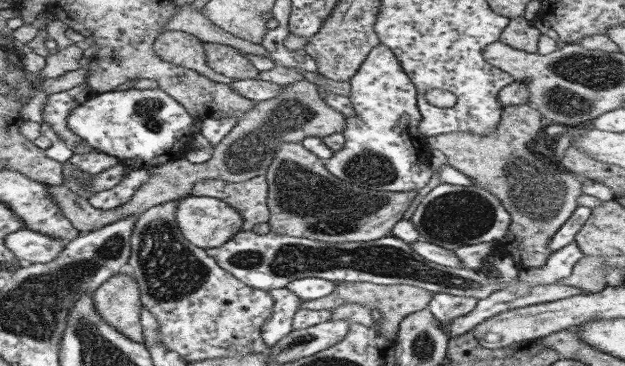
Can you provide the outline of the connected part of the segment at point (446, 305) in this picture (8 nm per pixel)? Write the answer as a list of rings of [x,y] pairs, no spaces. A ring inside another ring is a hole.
[[[433,293],[427,307],[438,322],[449,322],[458,316],[469,314],[477,304],[477,297],[455,296],[446,293]]]

